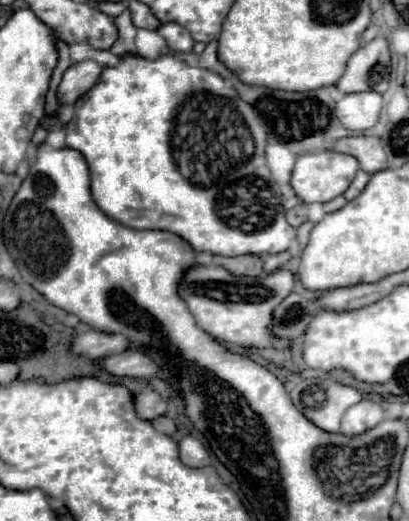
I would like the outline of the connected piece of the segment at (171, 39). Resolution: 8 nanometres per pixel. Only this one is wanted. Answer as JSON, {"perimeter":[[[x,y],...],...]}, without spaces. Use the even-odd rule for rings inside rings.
{"perimeter":[[[171,22],[171,24],[161,24],[161,28],[157,30],[165,40],[167,40],[167,44],[169,44],[169,48],[171,50],[177,50],[177,52],[189,52],[191,48],[193,48],[193,40],[191,40],[191,34],[183,28],[183,26],[179,26],[179,24],[175,24],[175,22]]]}

